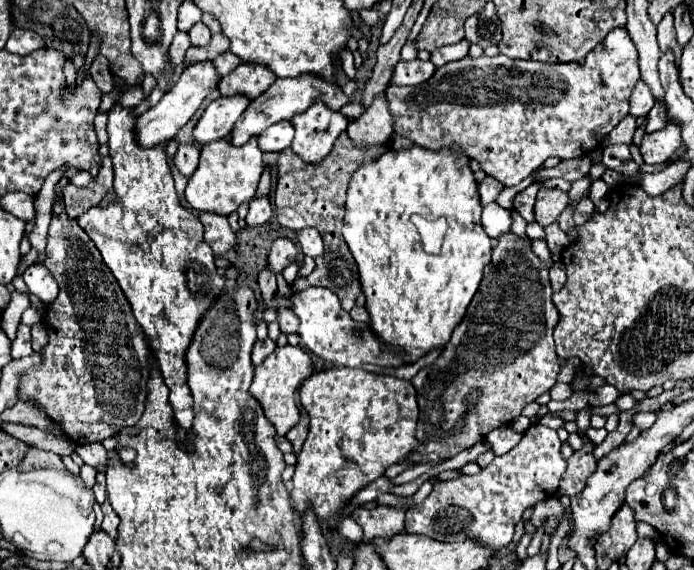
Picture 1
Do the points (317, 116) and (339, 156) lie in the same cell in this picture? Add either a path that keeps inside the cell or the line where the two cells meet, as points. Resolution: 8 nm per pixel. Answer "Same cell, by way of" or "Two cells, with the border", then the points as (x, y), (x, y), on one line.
Two cells, with the border (290, 147), (306, 163), (318, 164), (321, 163), (321, 160), (325, 159), (325, 156), (329, 155), (335, 140), (343, 132), (347, 131)

